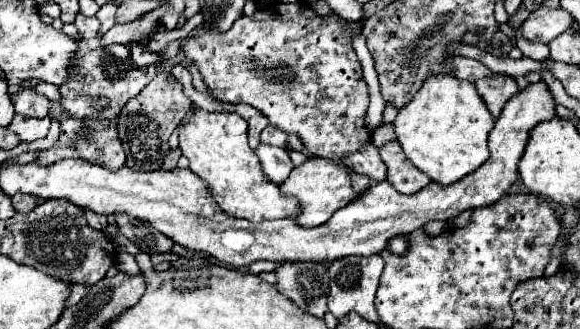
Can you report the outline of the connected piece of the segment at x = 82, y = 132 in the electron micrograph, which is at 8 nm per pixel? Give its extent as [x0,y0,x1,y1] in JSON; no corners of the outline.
[38,119,126,171]

